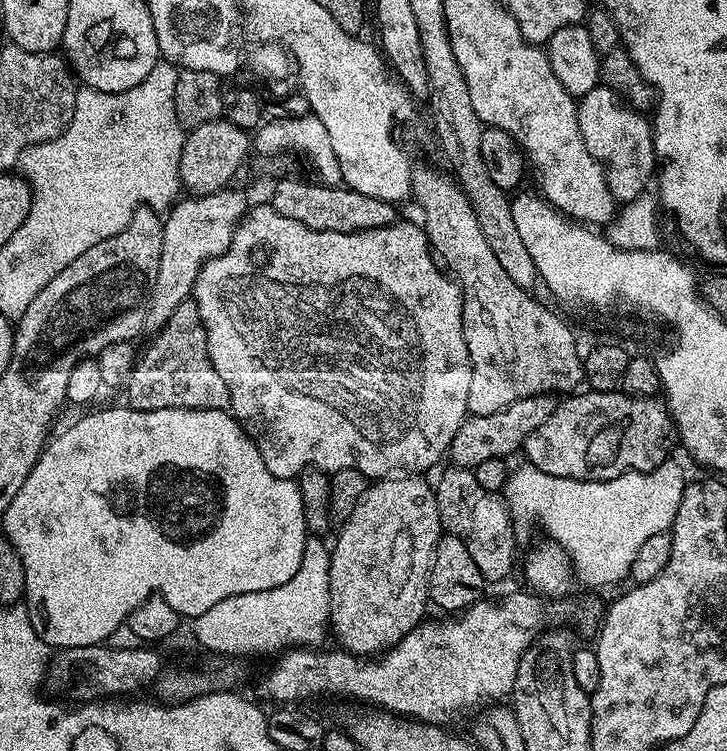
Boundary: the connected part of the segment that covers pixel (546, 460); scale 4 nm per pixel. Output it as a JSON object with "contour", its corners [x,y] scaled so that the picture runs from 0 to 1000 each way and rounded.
{"contour":[[[798,519],[781,525],[766,537],[762,551],[724,583],[718,602],[725,617],[751,631],[785,639],[843,639],[857,628],[893,628],[911,621],[920,611],[919,602],[927,597],[933,577],[924,550],[912,531],[902,527],[865,527],[857,519],[845,522],[817,522]]]}

